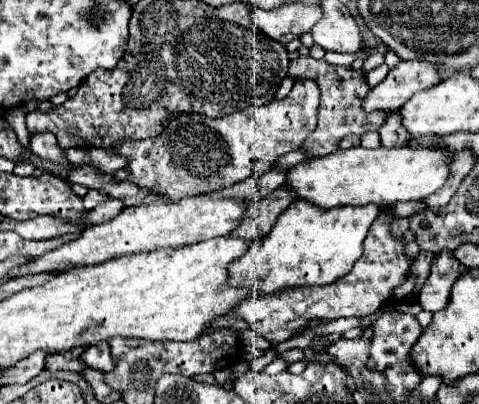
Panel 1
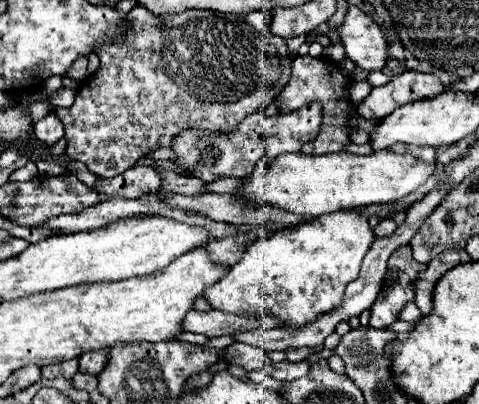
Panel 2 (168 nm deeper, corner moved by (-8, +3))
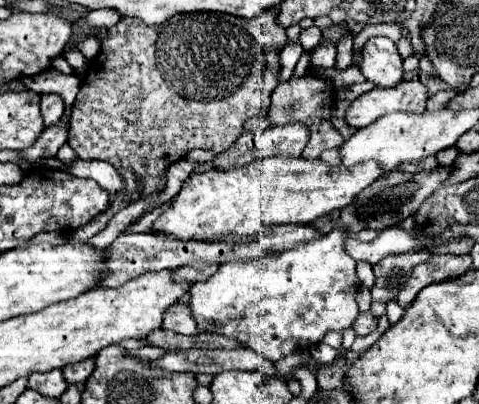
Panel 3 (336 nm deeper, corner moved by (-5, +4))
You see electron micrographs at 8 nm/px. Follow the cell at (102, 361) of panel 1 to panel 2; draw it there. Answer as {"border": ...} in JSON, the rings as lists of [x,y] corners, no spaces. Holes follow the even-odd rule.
{"border":[[[98,350],[98,352],[88,352],[82,354],[78,360],[78,370],[84,374],[100,374],[100,370],[104,368],[104,362],[108,358],[108,350]]]}

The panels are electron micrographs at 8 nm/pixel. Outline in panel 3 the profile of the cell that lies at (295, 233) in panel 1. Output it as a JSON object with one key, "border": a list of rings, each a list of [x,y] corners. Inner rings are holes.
{"border":[[[335,229],[311,243],[301,243],[295,249],[281,251],[279,255],[267,255],[263,259],[233,261],[221,265],[219,271],[211,275],[207,281],[191,285],[189,307],[193,309],[193,317],[197,319],[199,329],[235,337],[243,347],[251,347],[261,357],[277,361],[287,353],[317,345],[321,337],[331,329],[343,331],[351,327],[351,323],[359,315],[355,303],[359,279],[355,273],[353,257],[345,253],[347,237],[349,233],[341,233],[341,229]]]}

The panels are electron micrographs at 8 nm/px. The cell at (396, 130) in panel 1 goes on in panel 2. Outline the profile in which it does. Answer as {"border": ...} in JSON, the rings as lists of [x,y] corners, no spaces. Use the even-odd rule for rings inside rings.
{"border":[[[400,144],[400,146],[394,146],[392,148],[396,154],[412,154],[414,158],[420,158],[422,162],[426,162],[426,164],[432,164],[432,162],[436,162],[436,150],[432,150],[432,148],[418,148],[418,146],[404,146],[404,144]]]}

